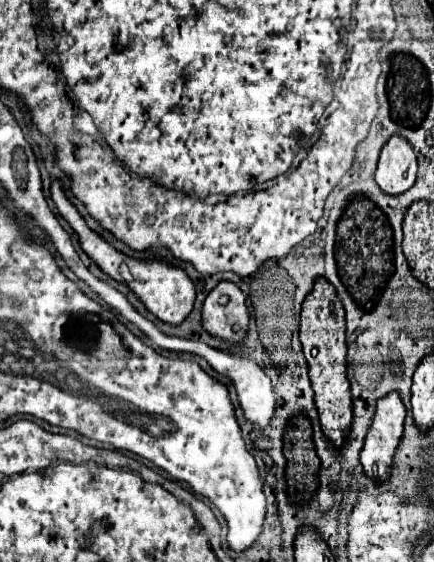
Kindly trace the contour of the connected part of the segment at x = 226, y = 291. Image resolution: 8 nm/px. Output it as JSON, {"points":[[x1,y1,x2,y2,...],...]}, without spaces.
{"points":[[222,281,204,301,202,325,210,335,232,343,242,345,250,323,250,311,246,307,244,293,230,281]]}

